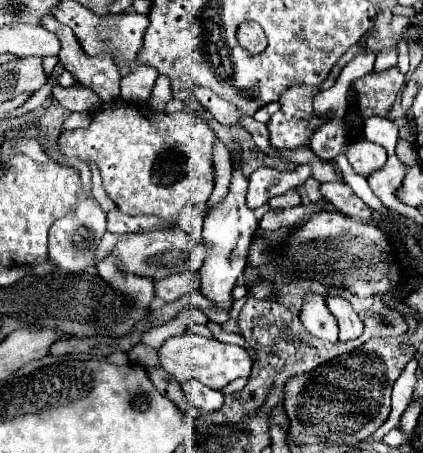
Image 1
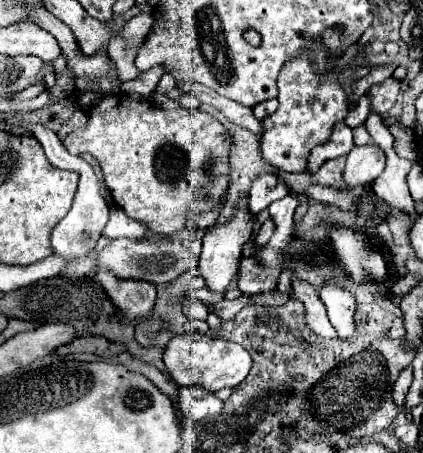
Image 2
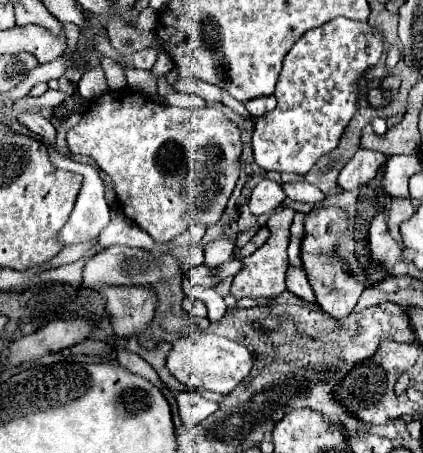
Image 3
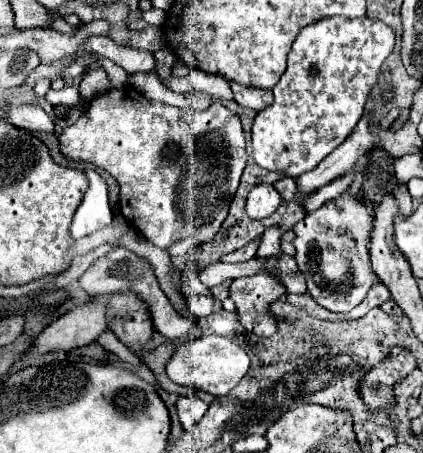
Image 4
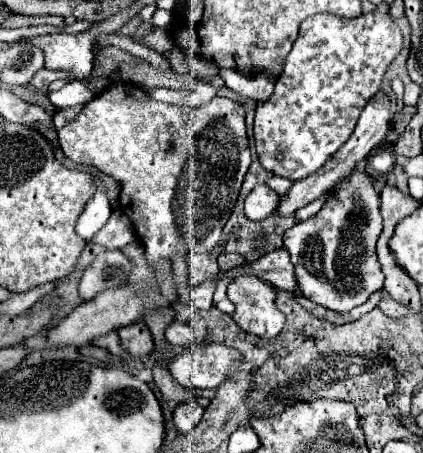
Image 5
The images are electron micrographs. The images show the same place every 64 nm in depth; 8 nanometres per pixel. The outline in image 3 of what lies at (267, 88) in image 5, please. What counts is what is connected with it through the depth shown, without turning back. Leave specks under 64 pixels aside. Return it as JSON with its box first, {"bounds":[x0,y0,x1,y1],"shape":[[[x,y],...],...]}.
{"bounds":[244,96,276,118],"shape":[[[258,96],[258,98],[252,98],[248,102],[244,102],[246,110],[256,118],[258,114],[262,116],[262,112],[268,112],[276,106],[276,98],[274,96]]]}

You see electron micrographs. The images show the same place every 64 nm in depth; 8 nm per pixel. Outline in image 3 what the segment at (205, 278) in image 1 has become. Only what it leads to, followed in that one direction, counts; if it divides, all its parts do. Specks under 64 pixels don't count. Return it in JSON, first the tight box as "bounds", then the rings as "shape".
{"bounds":[204,240,234,268],"shape":[[[216,240],[210,246],[206,246],[206,260],[204,264],[214,268],[222,262],[230,262],[232,260],[232,252],[234,252],[234,244],[230,240]]]}

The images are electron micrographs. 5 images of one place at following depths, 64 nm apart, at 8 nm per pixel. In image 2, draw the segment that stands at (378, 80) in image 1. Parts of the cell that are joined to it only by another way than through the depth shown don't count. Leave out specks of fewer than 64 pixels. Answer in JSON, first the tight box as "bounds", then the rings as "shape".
{"bounds":[370,78,400,114],"shape":[[[392,78],[382,82],[380,86],[374,86],[370,90],[370,94],[372,94],[372,112],[380,112],[380,114],[388,112],[396,102],[398,92],[400,92],[400,82],[392,80]]]}

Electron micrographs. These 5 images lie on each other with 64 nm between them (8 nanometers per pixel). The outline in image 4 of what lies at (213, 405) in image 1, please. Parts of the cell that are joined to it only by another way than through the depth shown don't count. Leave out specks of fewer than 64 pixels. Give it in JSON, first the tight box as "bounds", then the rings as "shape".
{"bounds":[176,396,208,430],"shape":[[[182,396],[182,398],[178,398],[176,408],[178,408],[178,416],[180,416],[182,424],[184,424],[184,430],[192,430],[200,422],[200,418],[206,414],[208,404],[204,404],[196,396],[192,396],[192,398]]]}

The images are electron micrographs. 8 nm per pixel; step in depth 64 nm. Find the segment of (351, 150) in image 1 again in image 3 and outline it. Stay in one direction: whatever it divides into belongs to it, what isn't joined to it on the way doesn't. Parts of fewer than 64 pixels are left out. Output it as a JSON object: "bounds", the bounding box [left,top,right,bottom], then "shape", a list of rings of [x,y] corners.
{"bounds":[336,150,386,190],"shape":[[[358,150],[350,160],[348,166],[344,166],[338,174],[336,184],[342,190],[352,190],[352,188],[360,188],[364,184],[368,184],[378,168],[386,162],[386,156],[382,152],[374,152],[374,150]]]}

